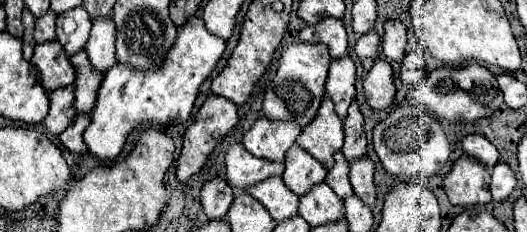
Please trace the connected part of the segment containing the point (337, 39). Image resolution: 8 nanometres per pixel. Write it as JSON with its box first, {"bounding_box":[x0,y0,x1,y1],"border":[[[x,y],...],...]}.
{"bounding_box":[300,19,348,59],"border":[[[324,19],[318,25],[308,25],[300,31],[300,41],[304,43],[324,43],[330,49],[332,59],[340,59],[348,55],[348,41],[346,29],[340,19]]]}

